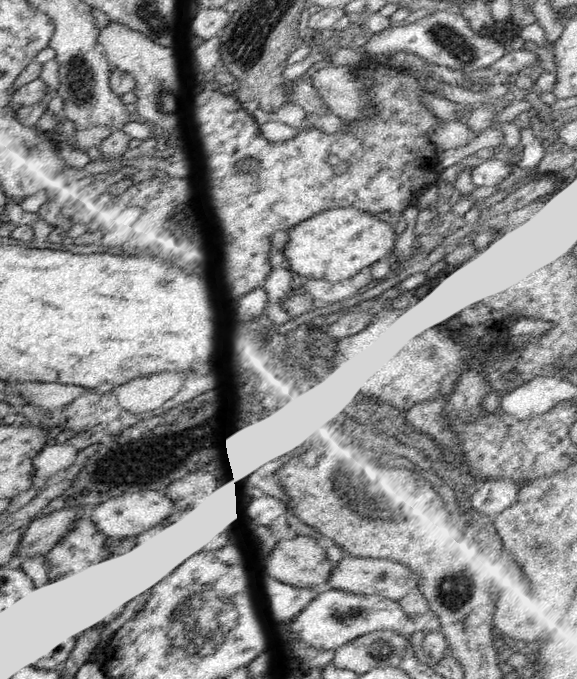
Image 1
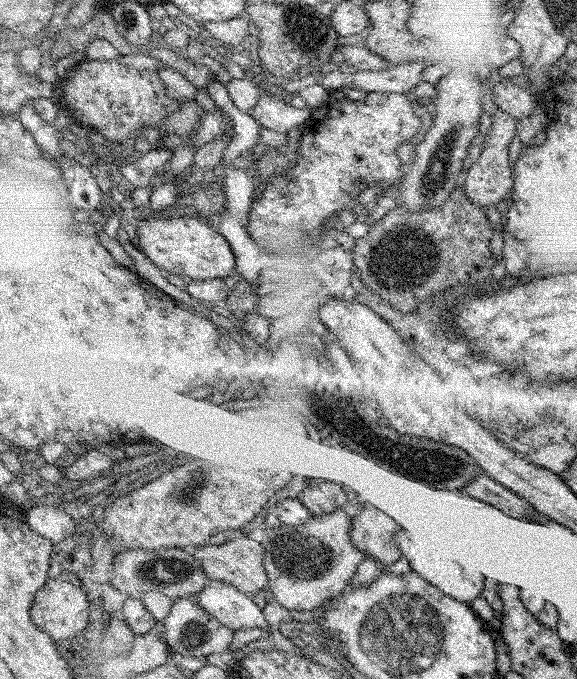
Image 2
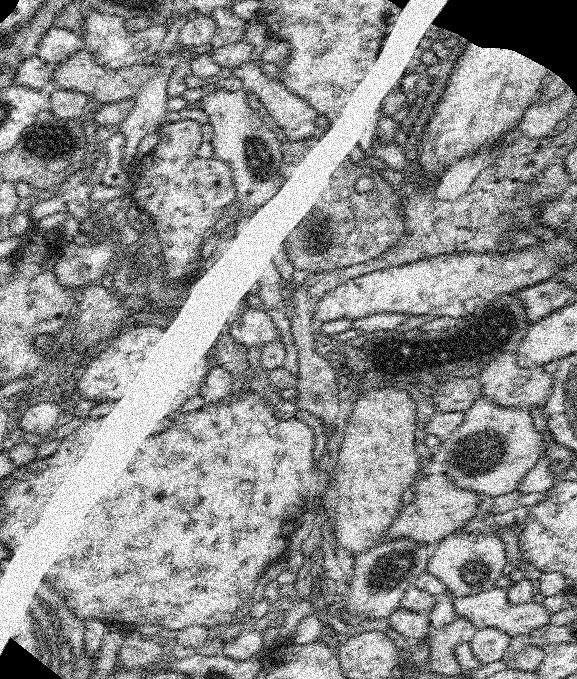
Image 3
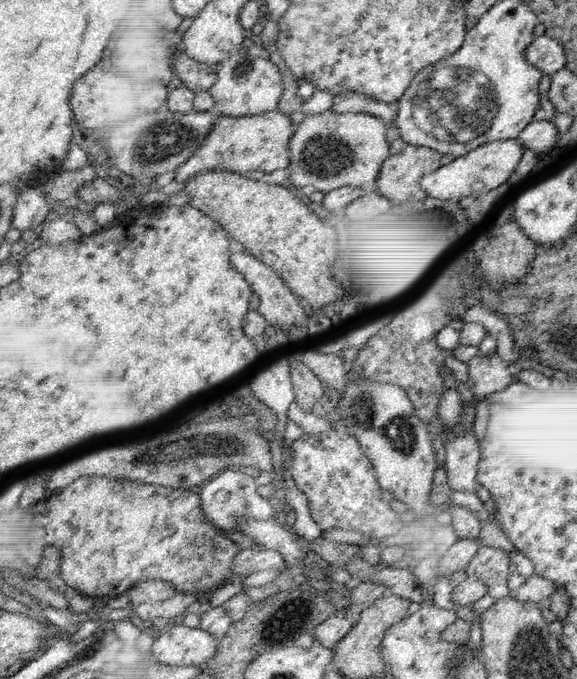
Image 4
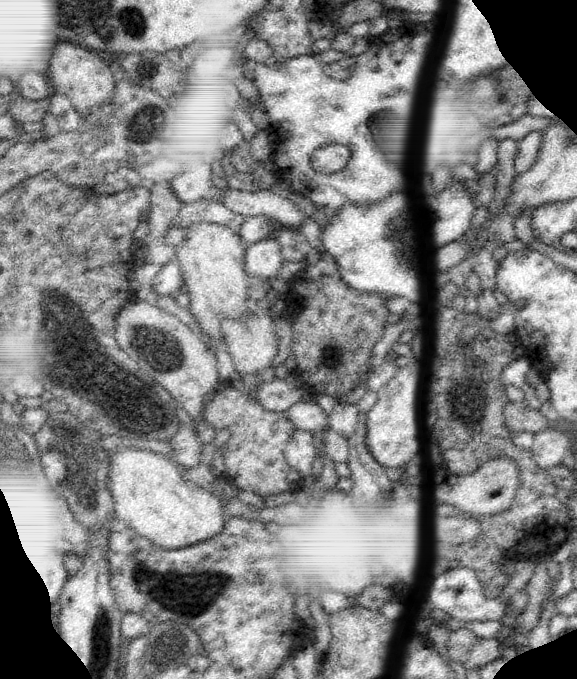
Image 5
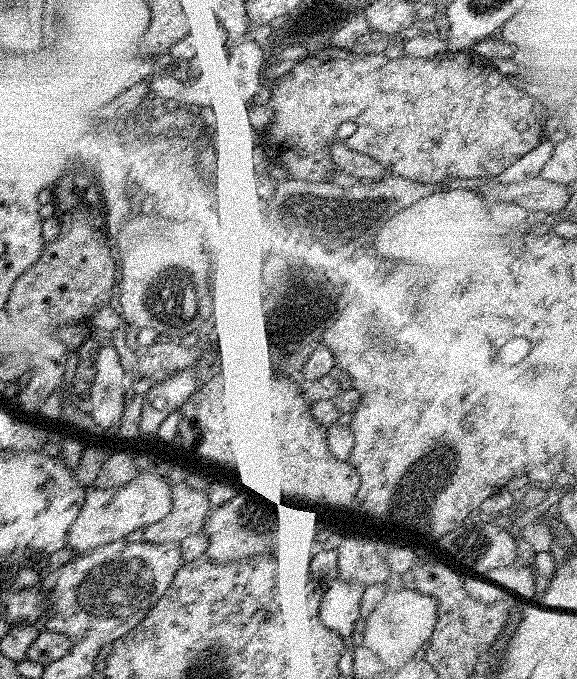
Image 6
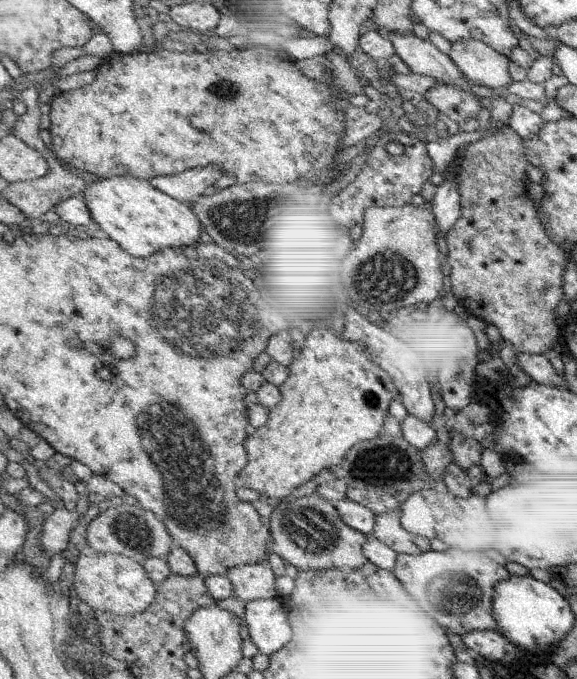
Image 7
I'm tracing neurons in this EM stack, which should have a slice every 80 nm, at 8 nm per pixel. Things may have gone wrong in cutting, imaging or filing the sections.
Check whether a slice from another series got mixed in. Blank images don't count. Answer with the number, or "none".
5

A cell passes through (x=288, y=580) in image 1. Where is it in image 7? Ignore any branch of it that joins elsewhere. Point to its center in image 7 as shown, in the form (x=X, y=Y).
(x=169, y=427)

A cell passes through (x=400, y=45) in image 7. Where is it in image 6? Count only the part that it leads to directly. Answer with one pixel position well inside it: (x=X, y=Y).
(x=126, y=73)

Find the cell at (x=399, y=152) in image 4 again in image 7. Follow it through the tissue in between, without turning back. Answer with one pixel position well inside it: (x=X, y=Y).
(x=388, y=531)

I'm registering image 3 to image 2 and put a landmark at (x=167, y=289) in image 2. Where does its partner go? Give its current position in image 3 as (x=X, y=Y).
(x=190, y=426)

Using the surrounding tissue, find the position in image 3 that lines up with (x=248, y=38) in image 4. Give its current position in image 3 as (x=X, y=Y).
(x=509, y=580)

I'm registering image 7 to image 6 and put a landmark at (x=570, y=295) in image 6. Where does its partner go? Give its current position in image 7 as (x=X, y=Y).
(x=14, y=292)

